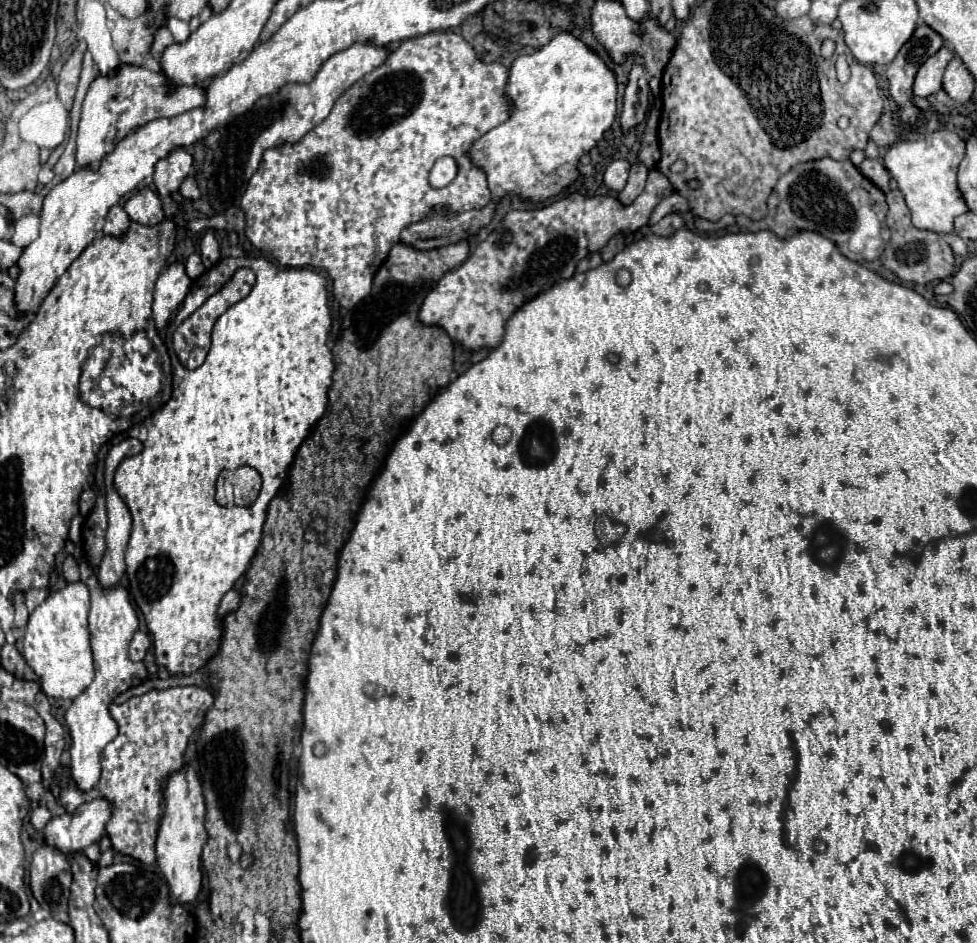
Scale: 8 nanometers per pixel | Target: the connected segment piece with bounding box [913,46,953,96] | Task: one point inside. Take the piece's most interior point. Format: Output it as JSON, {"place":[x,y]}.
{"place":[928,80]}

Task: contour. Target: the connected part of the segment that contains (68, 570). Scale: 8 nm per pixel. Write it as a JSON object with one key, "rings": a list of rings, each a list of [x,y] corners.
{"rings":[[[67,556],[63,562],[63,578],[65,582],[77,582],[79,580],[79,566],[73,556]]]}

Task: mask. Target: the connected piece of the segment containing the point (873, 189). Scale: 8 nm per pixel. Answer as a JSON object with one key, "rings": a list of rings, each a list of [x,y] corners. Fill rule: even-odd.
{"rings":[[[819,158],[819,160],[797,164],[779,178],[767,200],[767,208],[769,208],[767,216],[757,224],[757,228],[749,228],[749,230],[767,228],[775,232],[779,238],[791,236],[797,230],[813,230],[833,240],[847,258],[861,262],[867,260],[865,254],[853,254],[847,248],[855,212],[861,206],[873,208],[877,218],[885,224],[885,214],[887,214],[885,194],[869,178],[865,178],[849,158],[847,160]]]}

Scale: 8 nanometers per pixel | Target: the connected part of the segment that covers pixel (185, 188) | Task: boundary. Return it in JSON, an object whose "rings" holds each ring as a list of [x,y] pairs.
{"rings":[[[187,176],[187,178],[185,178],[185,182],[181,184],[179,192],[183,194],[185,198],[191,198],[191,200],[195,200],[195,198],[200,198],[201,196],[201,192],[193,176]]]}

